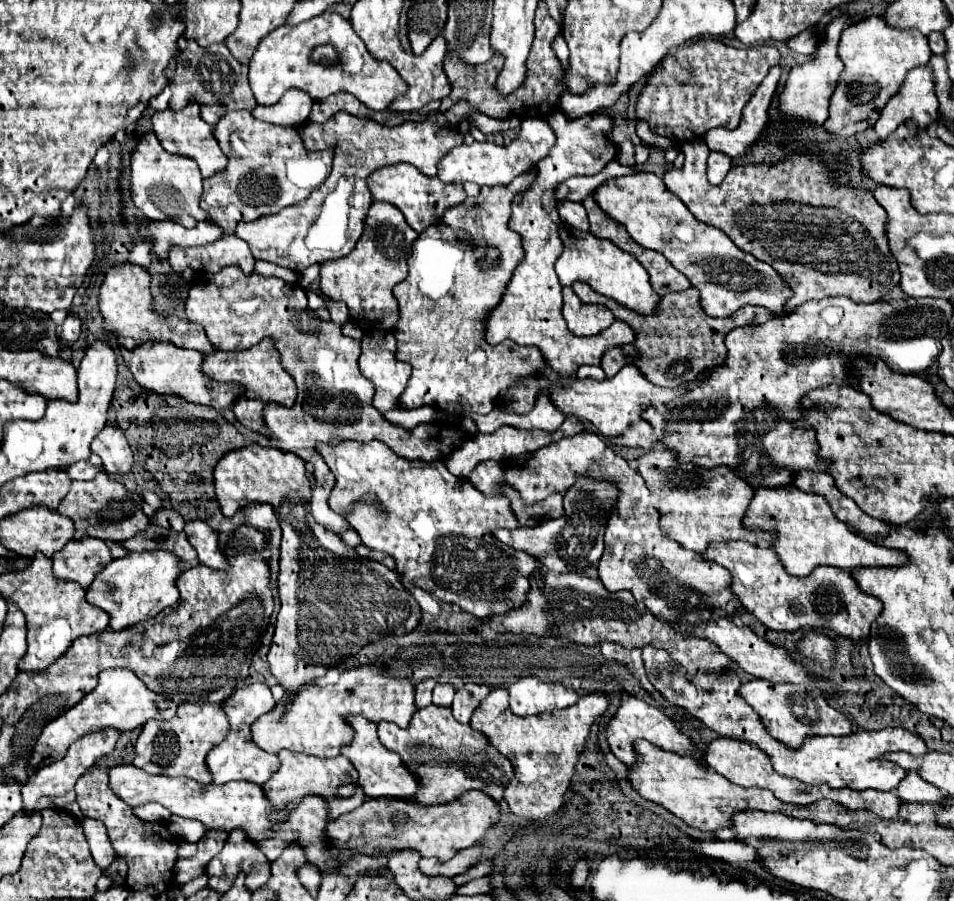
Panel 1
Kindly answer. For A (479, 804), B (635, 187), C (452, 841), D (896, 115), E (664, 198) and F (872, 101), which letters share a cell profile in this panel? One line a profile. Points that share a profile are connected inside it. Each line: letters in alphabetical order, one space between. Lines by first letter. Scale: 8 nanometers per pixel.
A C
B E
D
F

